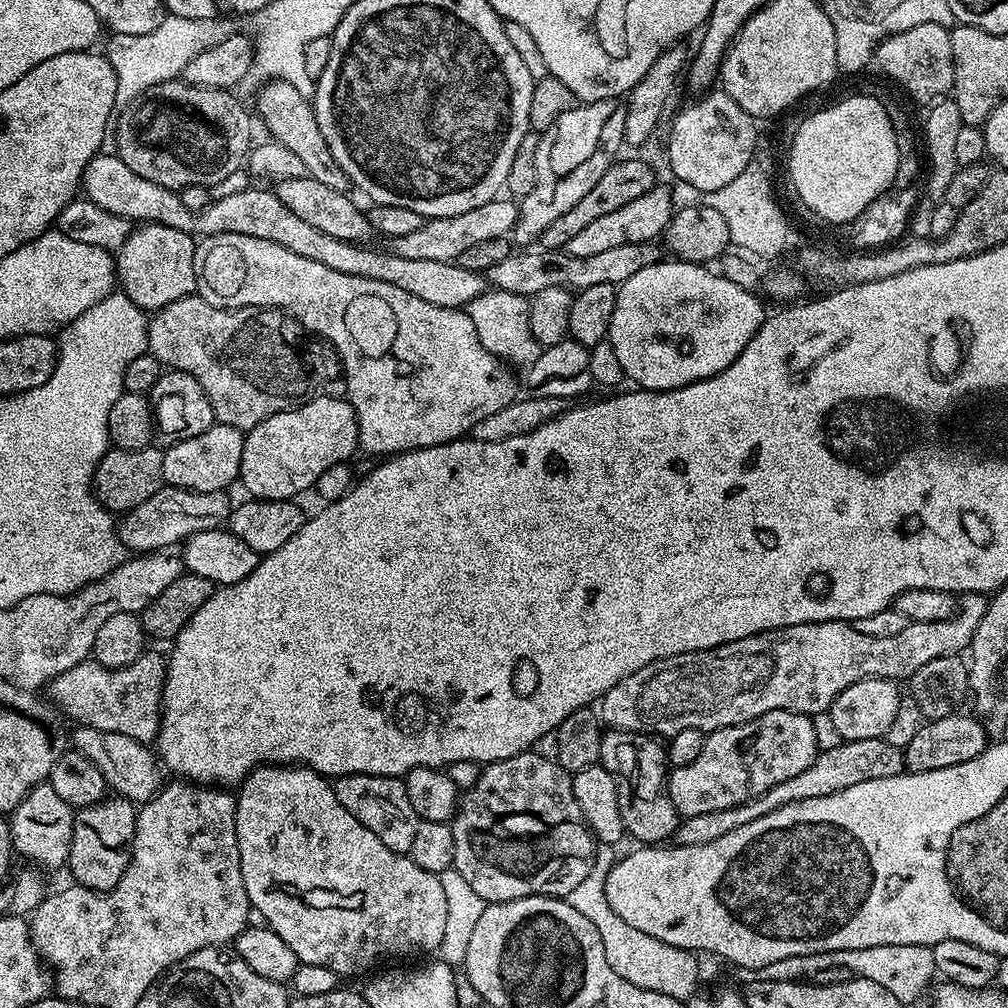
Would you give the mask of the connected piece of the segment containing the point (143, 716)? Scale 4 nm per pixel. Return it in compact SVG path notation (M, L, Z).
M151 650L143 651L136 661L121 668L107 668L89 658L54 677L46 693L57 704L55 707L77 725L126 734L126 738L151 745L160 732L165 675L165 657Z

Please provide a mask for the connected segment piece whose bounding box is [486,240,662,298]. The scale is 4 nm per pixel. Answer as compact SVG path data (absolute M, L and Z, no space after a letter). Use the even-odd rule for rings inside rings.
M651 240L641 244L626 242L626 246L614 246L598 254L589 254L587 258L578 258L566 250L514 250L506 258L502 258L502 262L488 268L486 280L492 288L529 298L538 294L538 290L546 290L550 286L562 286L569 290L602 284L619 286L626 282L626 278L634 278L638 270L661 263L660 252L662 253L661 245Z

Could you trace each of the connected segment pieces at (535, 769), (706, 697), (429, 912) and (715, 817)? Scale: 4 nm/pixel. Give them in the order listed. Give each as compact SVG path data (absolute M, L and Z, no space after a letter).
M531 750L522 754L514 754L514 758L506 758L493 764L483 765L480 769L478 782L463 793L456 815L452 817L450 823L454 834L454 862L452 868L466 878L467 885L478 894L480 899L490 904L510 902L514 898L526 898L527 896L559 896L566 898L570 894L570 890L574 890L574 886L578 886L578 882L582 882L582 878L586 878L590 874L592 862L596 859L598 844L592 835L592 829L584 823L584 815L572 793L572 776L556 759L542 758L541 755Z
M979 592L961 595L956 612L948 620L914 621L893 637L871 637L860 634L847 620L810 622L789 628L775 628L750 638L738 638L738 642L723 644L717 648L667 656L634 670L630 678L622 678L605 694L598 704L598 715L609 729L617 732L643 732L657 738L678 734L678 730L701 728L705 734L716 728L745 724L770 710L785 708L787 712L803 712L814 717L829 711L836 696L851 684L864 679L886 679L904 682L921 669L926 662L943 656L963 653L974 638L979 620L987 609L988 600Z
M266 764L256 768L247 776L245 780L241 780L238 785L238 791L235 793L236 798L236 833L238 834L238 854L240 855L240 869L242 870L242 882L246 886L246 894L248 895L249 905L258 910L262 910L262 918L266 918L268 927L274 930L274 934L278 934L278 938L282 938L282 942L286 942L286 946L290 946L290 950L294 950L297 961L301 964L309 964L310 966L326 966L327 969L336 972L337 977L344 978L344 976L360 976L363 972L371 973L373 970L379 969L380 963L383 960L396 960L399 956L416 956L419 952L435 953L440 947L445 933L446 918L447 918L447 904L445 891L442 890L442 882L439 875L430 870L422 870L422 866L418 866L412 857L402 853L390 850L390 846L384 843L375 836L370 830L366 830L366 826L362 826L362 822L358 822L358 818L354 818L354 814L350 814L350 810L346 810L346 806L342 806L342 802L338 802L338 798L334 794L332 784L329 777L321 776L319 772L314 771L313 768L306 768L303 766L277 766L275 764Z
M887 738L845 740L834 746L834 750L817 751L814 762L810 762L810 766L802 770L802 774L794 774L794 778L786 778L786 782L770 786L770 790L766 790L766 794L758 794L758 798L750 798L738 806L730 806L730 810L710 810L710 814L683 817L674 840L676 844L686 846L706 846L706 842L718 842L718 838L730 834L730 830L738 830L738 826L746 826L746 822L754 822L754 818L762 818L762 814L770 814L770 810L778 810L790 802L800 802L806 798L822 798L826 794L858 786L858 782L870 782L874 778L894 778L904 771L903 751L890 746Z

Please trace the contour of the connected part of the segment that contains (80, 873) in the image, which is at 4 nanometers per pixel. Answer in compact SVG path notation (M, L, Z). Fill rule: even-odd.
M113 795L97 802L94 806L79 809L75 813L72 822L72 841L70 842L70 854L68 855L67 871L72 871L72 876L77 885L89 888L95 892L109 892L122 878L122 874L128 872L128 864L132 861L132 843L136 833L137 805L122 796Z

